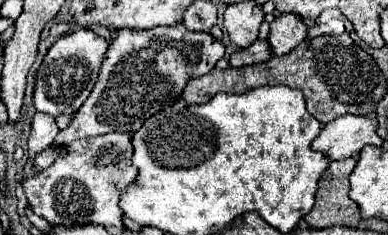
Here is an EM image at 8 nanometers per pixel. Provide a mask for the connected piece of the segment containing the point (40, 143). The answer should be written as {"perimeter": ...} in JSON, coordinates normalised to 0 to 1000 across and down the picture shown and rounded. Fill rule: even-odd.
{"perimeter":[[[88,481],[82,498],[82,566],[72,583],[72,694],[62,702],[62,762],[77,762],[98,745],[103,728],[88,711],[88,668],[124,634],[139,609],[139,583],[149,574],[149,540],[134,489],[119,481]]]}

